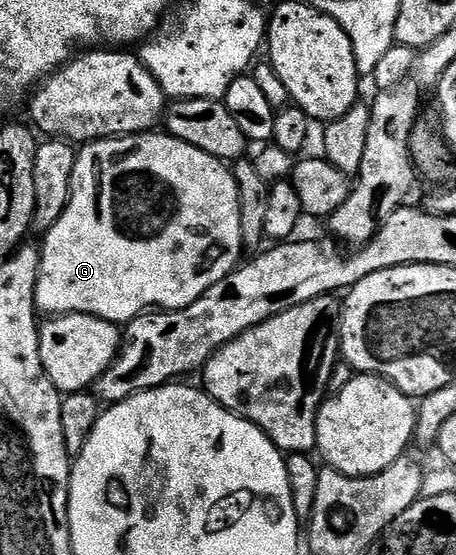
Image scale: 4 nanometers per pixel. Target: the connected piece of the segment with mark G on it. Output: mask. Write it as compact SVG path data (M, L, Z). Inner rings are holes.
M149 132L147 134L128 134L125 138L102 138L99 142L87 143L77 153L76 163L74 164L74 172L72 173L72 187L68 196L68 203L62 212L60 219L49 228L48 233L43 235L42 249L40 251L40 271L38 272L38 284L36 285L36 308L41 315L44 316L63 316L66 314L92 314L95 318L101 318L113 324L127 324L139 314L151 311L153 308L160 310L181 310L183 306L188 306L194 300L198 300L198 296L202 296L209 288L218 280L222 280L231 270L235 270L241 261L240 250L245 249L244 237L242 236L242 220L240 219L240 201L237 198L236 180L232 175L231 169L219 158L210 156L206 152L202 152L198 148L194 148L190 144L186 144L182 140L173 138L167 132Z

